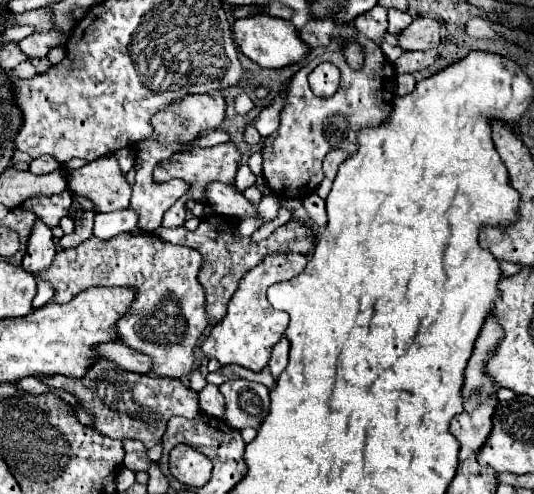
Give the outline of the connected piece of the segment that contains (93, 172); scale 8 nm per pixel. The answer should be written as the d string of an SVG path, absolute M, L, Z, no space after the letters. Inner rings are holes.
M104 155L80 169L66 171L70 175L70 191L86 197L96 205L96 211L110 213L130 205L132 187L122 175L114 155Z

